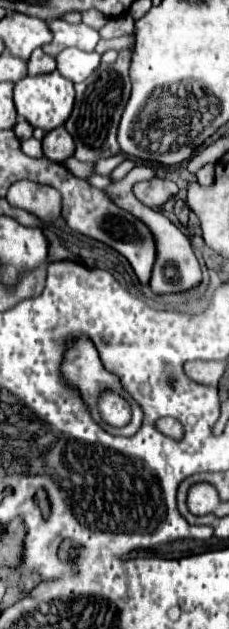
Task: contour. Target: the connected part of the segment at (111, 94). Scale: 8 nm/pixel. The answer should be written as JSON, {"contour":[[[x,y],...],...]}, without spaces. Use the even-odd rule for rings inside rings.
{"contour":[[[122,49],[118,51],[116,63],[106,67],[106,71],[96,71],[88,81],[82,81],[76,85],[76,103],[72,109],[72,115],[64,123],[68,133],[72,135],[76,143],[76,159],[94,163],[102,157],[114,157],[120,153],[118,141],[116,141],[116,129],[120,123],[120,115],[130,99],[130,77],[128,77],[128,67],[130,67],[130,51]],[[88,147],[88,149],[78,149]]]}

